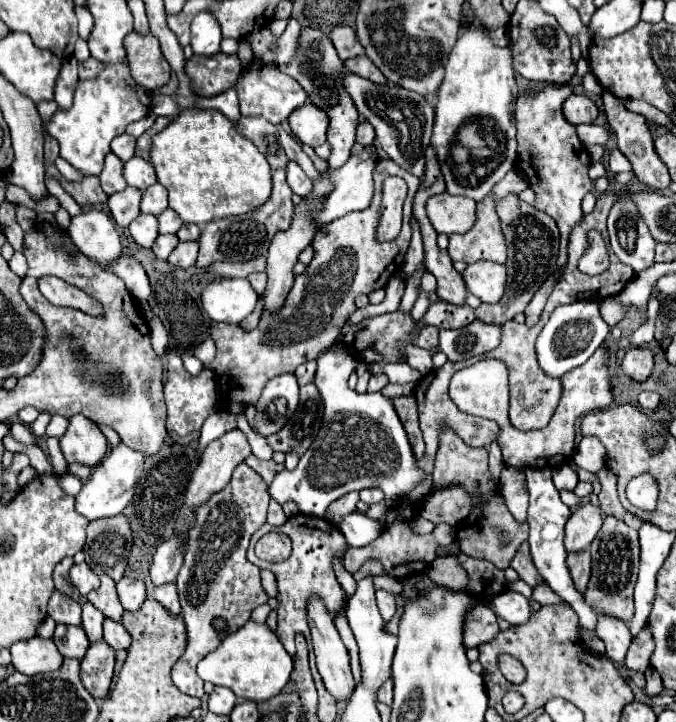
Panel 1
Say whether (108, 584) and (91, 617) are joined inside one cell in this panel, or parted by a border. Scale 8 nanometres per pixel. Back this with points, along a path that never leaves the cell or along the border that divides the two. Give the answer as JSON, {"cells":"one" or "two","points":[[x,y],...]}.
{"cells":"two","points":[[86,599],[94,607],[96,607],[96,609],[102,611],[102,613],[104,613],[105,615],[105,618]]}

